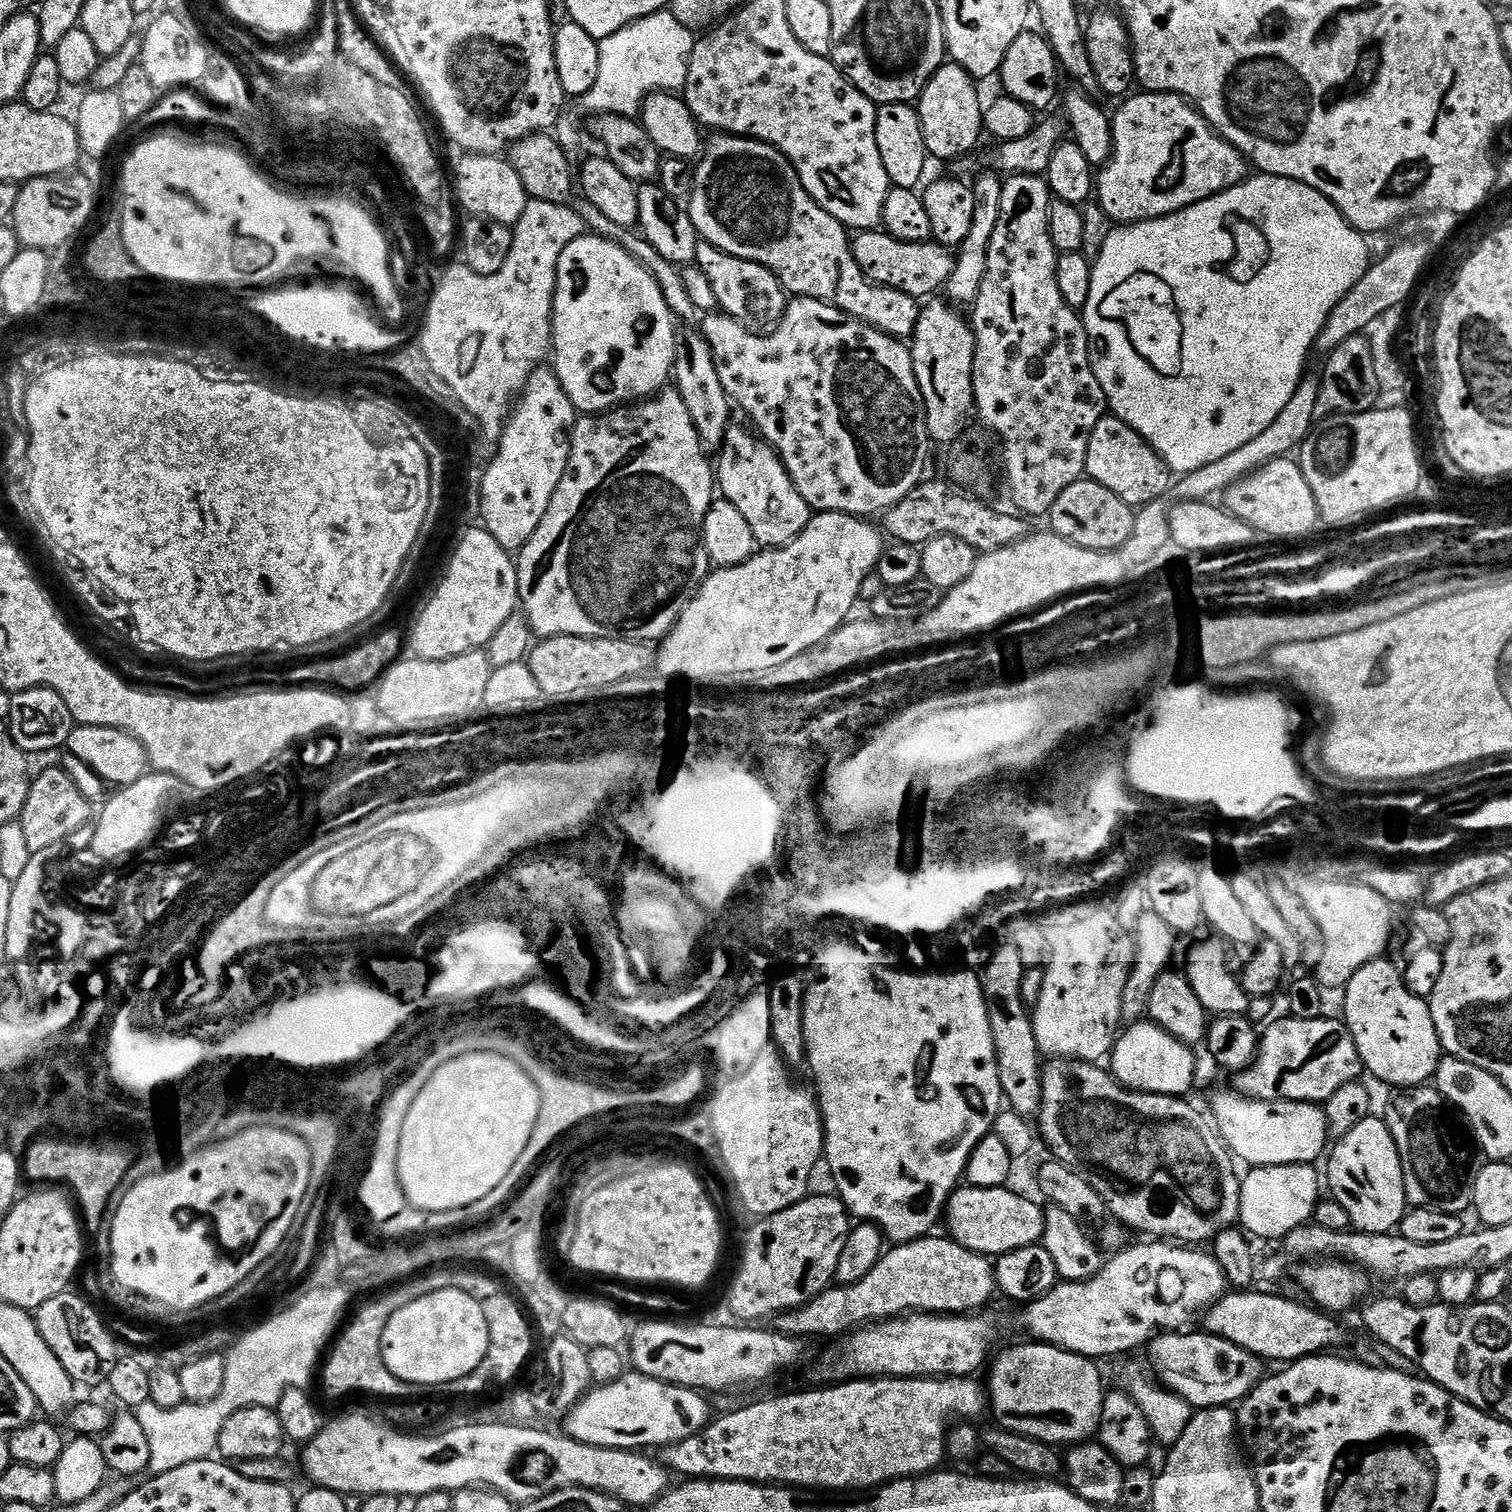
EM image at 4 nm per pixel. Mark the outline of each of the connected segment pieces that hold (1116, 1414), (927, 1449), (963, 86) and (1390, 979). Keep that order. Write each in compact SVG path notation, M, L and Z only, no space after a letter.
M1110 1390L1105 1393L1096 1436L1098 1442L1110 1451L1111 1456L1128 1468L1124 1474L1123 1507L1147 1509L1152 1503L1156 1476L1148 1468L1131 1468L1131 1466L1138 1466L1145 1462L1148 1456L1147 1442L1152 1438L1151 1428L1128 1393L1122 1390L1120 1392Z
M886 1376L883 1378L861 1378L859 1380L850 1380L847 1382L836 1382L831 1386L824 1386L828 1388L816 1388L813 1392L792 1392L789 1396L776 1396L773 1400L760 1400L757 1404L748 1404L745 1408L736 1408L733 1412L728 1412L725 1416L720 1416L713 1419L709 1424L706 1425L702 1431L698 1434L694 1434L690 1438L686 1438L682 1442L677 1444L666 1444L663 1448L659 1449L658 1460L659 1463L663 1464L665 1468L668 1469L669 1473L675 1474L676 1472L680 1475L680 1478L695 1478L697 1480L741 1480L742 1482L750 1482L751 1484L766 1484L769 1486L791 1486L797 1490L821 1490L820 1488L825 1488L825 1493L828 1494L844 1494L847 1488L853 1488L853 1493L860 1494L863 1488L868 1488L867 1490L875 1490L883 1485L890 1484L894 1480L906 1480L909 1478L919 1478L921 1476L929 1475L941 1467L940 1463L945 1463L946 1460L946 1449L948 1447L948 1429L952 1427L953 1423L959 1421L961 1418L976 1418L972 1416L980 1416L983 1412L986 1412L986 1388L983 1383L980 1384L976 1381L976 1378L972 1376L942 1376L939 1378L925 1378L922 1376Z
M945 62L930 78L918 101L924 149L929 157L956 160L979 142L984 126L984 108L976 87L978 84L974 77L965 68L951 62Z
M1388 958L1371 960L1350 978L1350 982L1342 989L1344 996L1344 1013L1342 1019L1354 1038L1354 1046L1358 1046L1361 1065L1372 1076L1377 1076L1384 1084L1393 1084L1393 1089L1414 1088L1424 1086L1436 1075L1440 1064L1442 1049L1438 1030L1434 1026L1434 1018L1428 1009L1428 1001L1423 996L1410 994L1404 984L1404 974L1399 967L1388 961Z

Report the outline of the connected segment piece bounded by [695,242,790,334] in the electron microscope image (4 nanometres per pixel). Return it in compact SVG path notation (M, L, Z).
M700 242L696 245L695 267L699 268L702 274L706 274L706 278L710 278L710 286L714 286L714 298L719 311L723 315L734 318L739 324L749 328L751 332L757 334L767 333L775 328L779 324L780 319L784 317L784 311L788 308L788 301L790 299L789 293L785 292L784 288L780 285L779 278L766 266L762 266L758 262L737 262L730 254Z

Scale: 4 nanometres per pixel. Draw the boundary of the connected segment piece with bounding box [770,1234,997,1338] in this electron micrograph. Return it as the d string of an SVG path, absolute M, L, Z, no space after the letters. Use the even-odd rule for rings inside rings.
M929 1234L912 1240L908 1244L898 1244L889 1247L884 1257L862 1278L862 1282L853 1284L836 1284L827 1288L822 1294L815 1296L800 1308L792 1308L789 1312L780 1312L771 1317L770 1324L773 1329L787 1336L840 1336L859 1330L865 1326L875 1325L877 1322L903 1317L905 1314L972 1314L980 1308L992 1292L997 1291L996 1269L989 1257L971 1252L966 1246L951 1238Z

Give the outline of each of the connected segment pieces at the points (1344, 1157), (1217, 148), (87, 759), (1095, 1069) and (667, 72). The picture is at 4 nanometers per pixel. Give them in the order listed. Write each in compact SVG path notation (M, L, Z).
M1379 1115L1367 1116L1354 1126L1354 1130L1350 1130L1350 1134L1346 1134L1346 1138L1335 1141L1327 1160L1327 1191L1329 1188L1331 1199L1336 1200L1346 1214L1350 1214L1355 1231L1382 1234L1399 1229L1400 1220L1410 1207L1402 1174L1402 1158L1388 1125Z
M1141 91L1139 95L1129 95L1123 101L1125 104L1111 117L1112 154L1094 180L1095 199L1117 225L1169 216L1216 196L1246 179L1250 164L1240 149L1223 140L1184 97L1175 96L1173 92Z
M79 725L72 729L66 752L69 756L62 761L64 771L74 778L74 786L78 786L78 790L93 802L103 801L110 790L123 789L138 782L150 768L142 742L121 728Z
M1059 1058L1049 1059L1043 1065L1038 1132L1041 1137L1044 1135L1052 1151L1049 1153L1082 1174L1102 1194L1105 1209L1111 1215L1113 1212L1125 1229L1145 1232L1148 1238L1204 1246L1222 1230L1233 1227L1240 1219L1241 1177L1236 1176L1234 1157L1220 1139L1213 1121L1194 1105L1187 1104L1187 1099L1133 1092L1118 1083L1107 1067L1100 1067L1104 1066L1087 1060Z
M672 11L650 14L599 42L598 78L594 86L590 86L590 90L578 98L581 110L587 114L626 116L632 110L628 108L639 109L653 92L676 94L686 86L694 32L682 26Z

